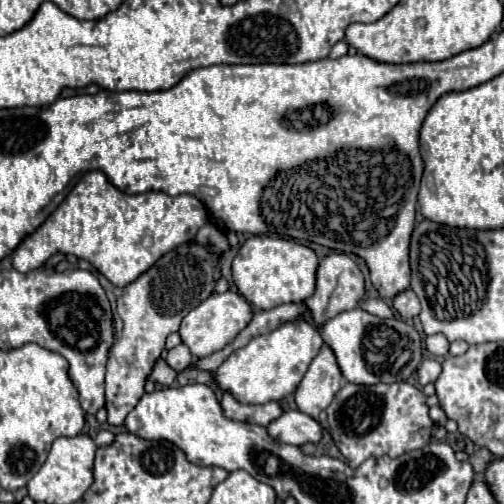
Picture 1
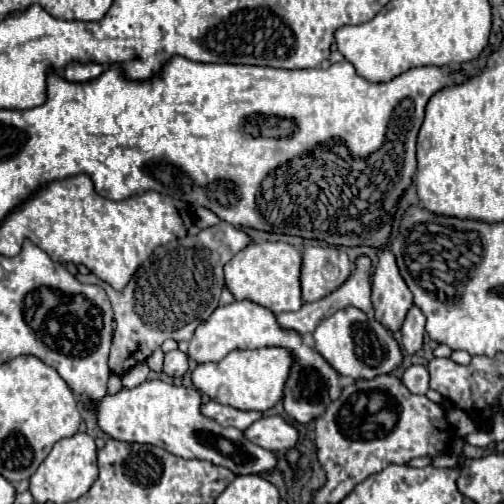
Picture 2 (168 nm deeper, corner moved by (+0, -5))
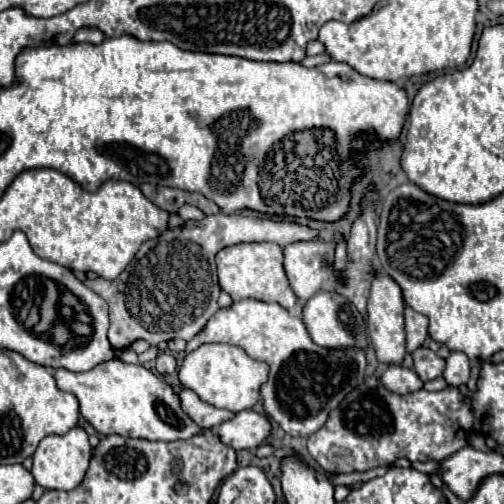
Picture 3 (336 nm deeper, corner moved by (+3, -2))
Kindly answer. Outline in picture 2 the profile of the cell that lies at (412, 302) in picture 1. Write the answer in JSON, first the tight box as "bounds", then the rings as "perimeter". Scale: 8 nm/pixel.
{"bounds":[401,306,425,354],"perimeter":[[[411,306],[405,322],[403,322],[403,328],[401,328],[401,334],[403,334],[403,348],[409,352],[409,354],[415,354],[423,348],[423,334],[425,334],[425,316],[423,312],[417,308],[417,306]]]}

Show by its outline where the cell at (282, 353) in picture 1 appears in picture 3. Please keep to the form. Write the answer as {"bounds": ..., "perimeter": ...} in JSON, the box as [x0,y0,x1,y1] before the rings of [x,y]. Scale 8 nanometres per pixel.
{"bounds":[180,343,268,413],"perimeter":[[[224,343],[200,345],[196,351],[188,353],[180,367],[180,381],[184,387],[198,393],[198,397],[214,407],[222,407],[234,413],[252,409],[260,401],[260,387],[268,379],[268,363],[250,359],[240,347]]]}

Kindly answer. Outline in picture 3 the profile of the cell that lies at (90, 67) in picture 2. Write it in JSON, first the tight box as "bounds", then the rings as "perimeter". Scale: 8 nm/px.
{"bounds":[74,29,104,45],"perimeter":[[[80,29],[74,39],[74,43],[90,43],[90,45],[98,45],[104,41],[104,35],[98,29]]]}

